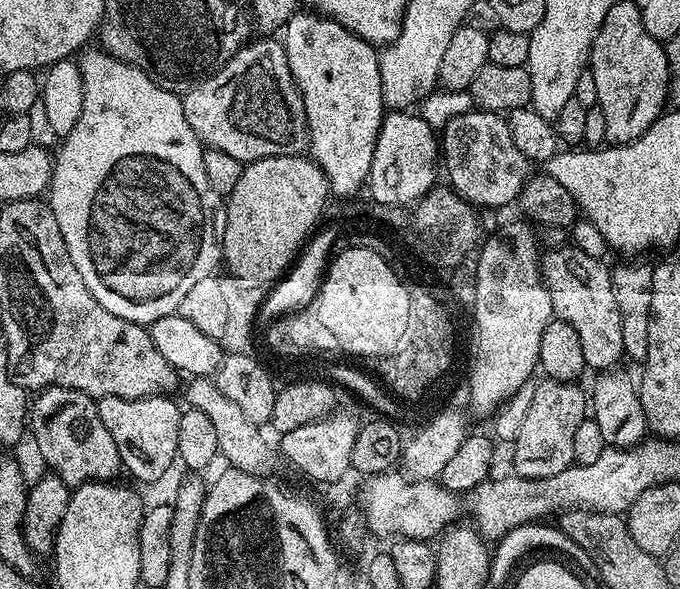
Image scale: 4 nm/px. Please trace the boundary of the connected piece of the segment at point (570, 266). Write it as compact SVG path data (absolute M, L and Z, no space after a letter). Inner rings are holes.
M575 246L545 251L542 256L542 275L548 288L555 319L565 320L578 330L582 338L582 354L589 369L612 370L626 353L622 344L622 318L616 301L609 265L589 256Z

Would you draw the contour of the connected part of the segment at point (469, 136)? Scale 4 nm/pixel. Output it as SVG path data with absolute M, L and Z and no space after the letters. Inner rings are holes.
M471 110L449 120L442 129L442 168L448 171L452 191L477 209L515 205L530 179L530 161L514 142L512 127L499 112Z

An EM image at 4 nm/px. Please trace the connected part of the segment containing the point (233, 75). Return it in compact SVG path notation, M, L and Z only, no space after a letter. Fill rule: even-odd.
M279 39L256 40L245 43L212 76L183 93L186 122L194 130L200 143L230 154L241 162L251 162L271 156L298 156L308 147L308 119L296 80L286 58L286 50Z

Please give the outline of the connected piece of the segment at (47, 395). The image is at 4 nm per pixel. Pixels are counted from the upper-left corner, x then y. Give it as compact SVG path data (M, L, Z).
M62 386L37 391L35 396L30 404L30 439L38 442L51 475L62 478L72 490L92 480L115 481L122 472L118 446L114 446L110 430L102 426L96 400L82 394L82 390Z

